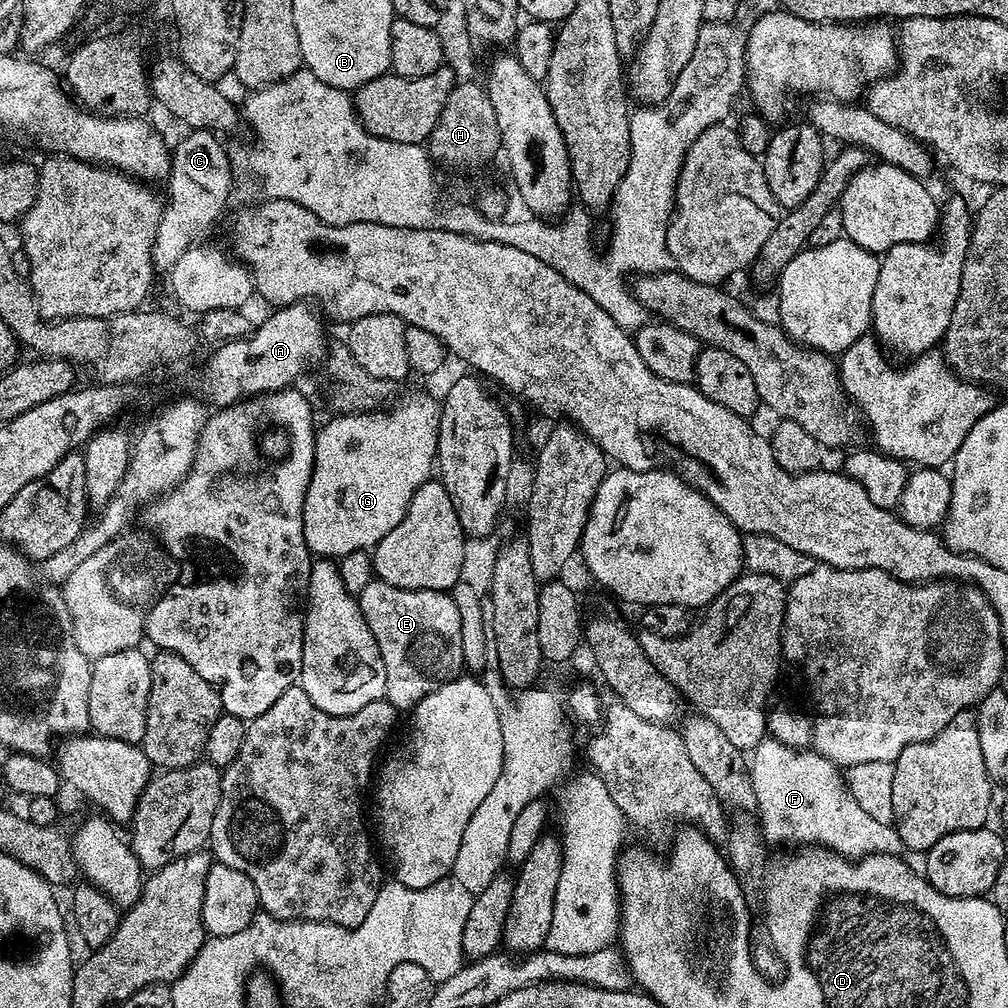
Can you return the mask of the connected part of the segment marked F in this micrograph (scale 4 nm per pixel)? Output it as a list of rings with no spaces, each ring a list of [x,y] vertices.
[[[766,738],[750,753],[752,765],[746,776],[753,786],[755,811],[788,840],[815,842],[837,854],[871,854],[901,847],[895,827],[874,822],[850,794],[841,769],[811,750],[786,746]]]

